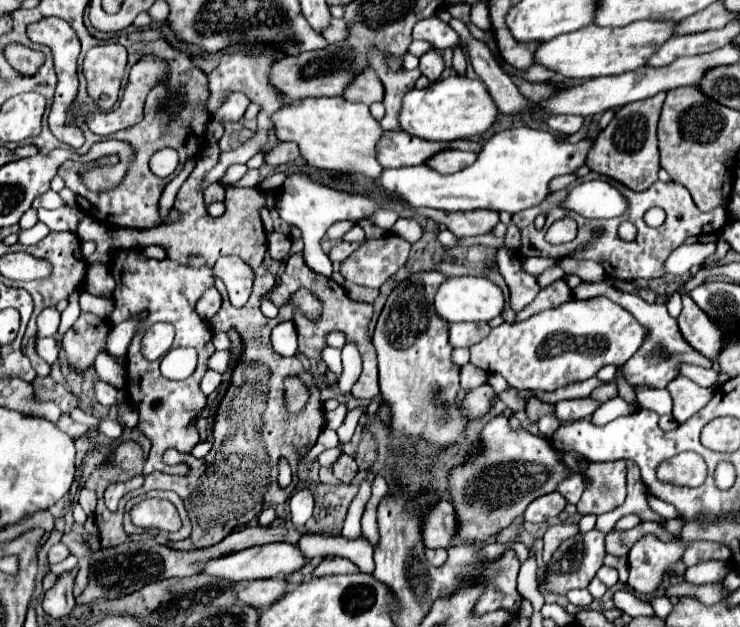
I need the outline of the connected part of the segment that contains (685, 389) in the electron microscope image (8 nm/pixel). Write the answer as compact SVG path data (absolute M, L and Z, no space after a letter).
M677 376L667 390L673 396L673 416L677 422L685 422L691 414L699 412L715 392L715 388L703 388L685 376Z

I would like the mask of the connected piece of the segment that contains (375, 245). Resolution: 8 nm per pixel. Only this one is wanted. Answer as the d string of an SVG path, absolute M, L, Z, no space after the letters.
M385 232L377 240L365 240L347 260L341 264L345 280L365 288L379 290L389 276L405 266L411 244L391 232Z

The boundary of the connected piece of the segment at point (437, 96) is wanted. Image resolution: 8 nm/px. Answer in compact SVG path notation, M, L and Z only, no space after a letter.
M463 76L435 80L423 90L413 88L405 94L399 112L399 128L409 136L417 136L429 142L453 142L477 136L483 134L495 120L497 106L489 96L485 84L481 80L469 80Z

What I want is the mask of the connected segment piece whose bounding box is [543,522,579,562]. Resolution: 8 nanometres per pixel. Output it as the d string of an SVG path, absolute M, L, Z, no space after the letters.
M561 522L561 524L549 526L549 528L547 528L547 532L545 532L545 536L543 536L543 542L545 542L545 546L543 546L543 560L545 560L545 562L549 562L549 560L551 560L551 556L553 556L553 552L555 552L555 548L557 548L563 540L567 540L567 538L575 536L577 532L579 532L577 524Z

